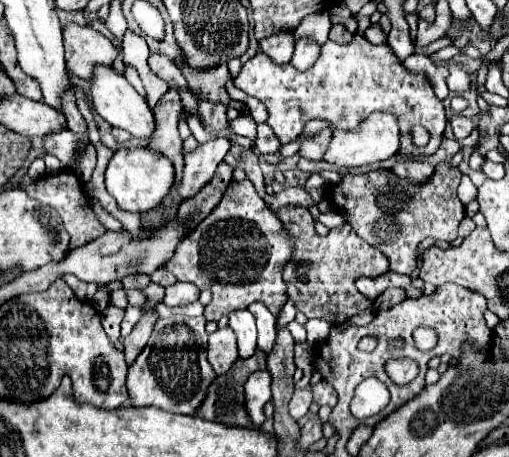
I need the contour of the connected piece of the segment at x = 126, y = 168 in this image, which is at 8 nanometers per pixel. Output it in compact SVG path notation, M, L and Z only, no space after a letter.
M137 147L137 149L119 149L111 157L107 171L105 171L105 187L109 195L117 201L119 209L131 211L131 213L143 213L153 209L163 201L163 197L169 193L169 187L173 185L173 165L167 161L167 157L153 153L149 149Z

